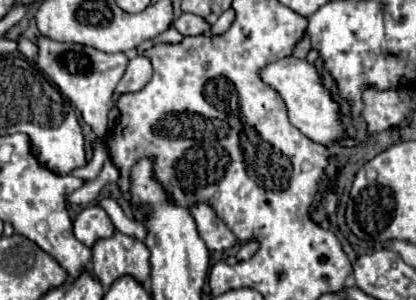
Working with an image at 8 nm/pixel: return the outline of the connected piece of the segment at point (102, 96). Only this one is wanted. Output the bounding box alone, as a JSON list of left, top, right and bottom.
[37,36,129,136]

